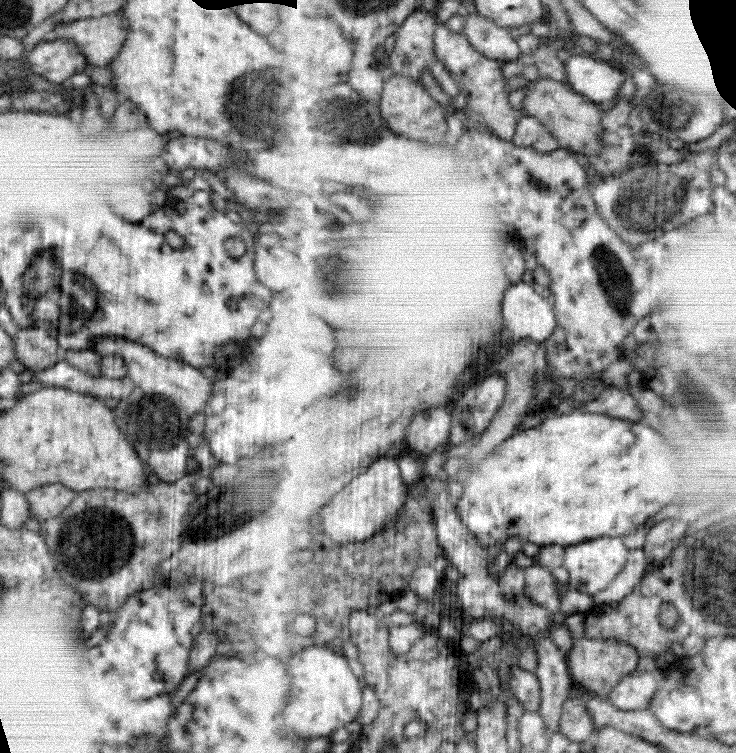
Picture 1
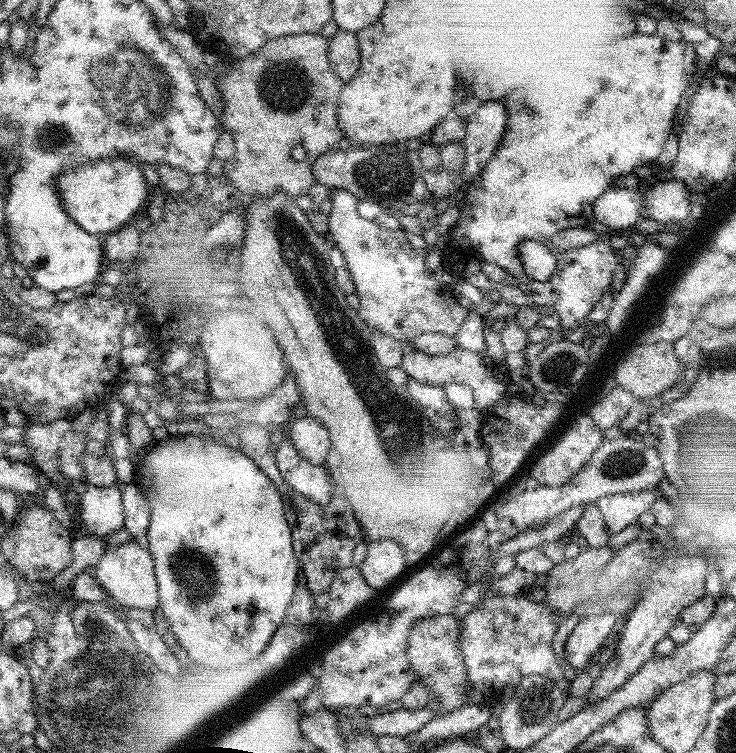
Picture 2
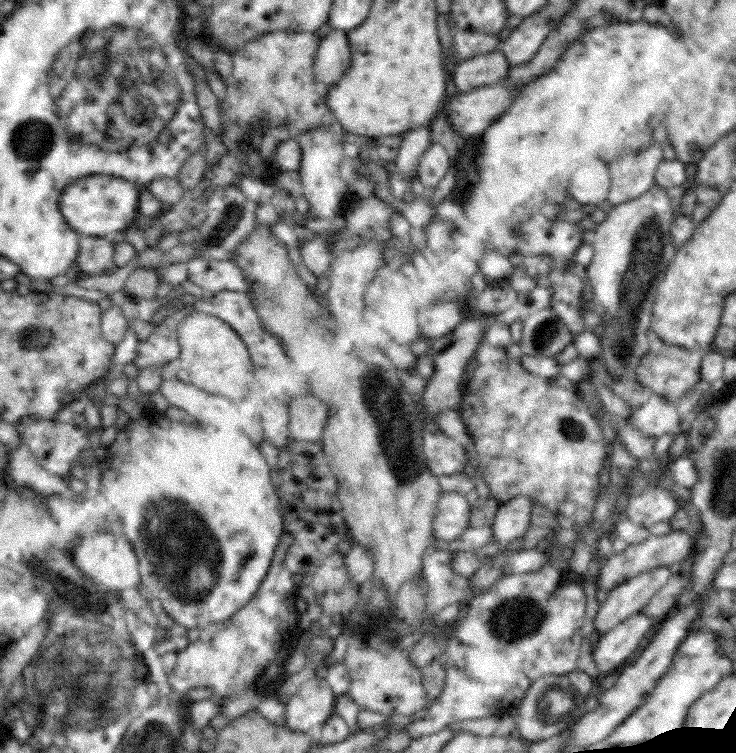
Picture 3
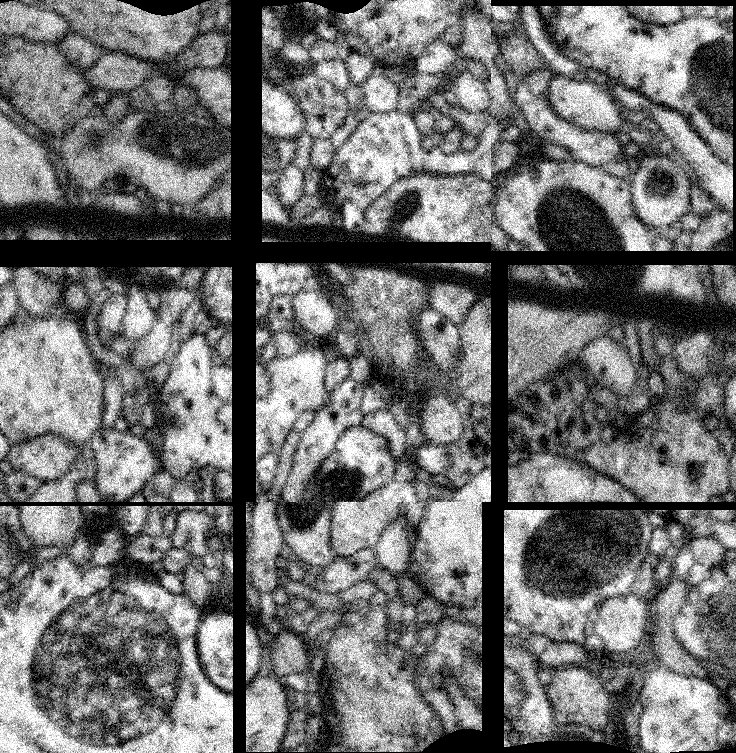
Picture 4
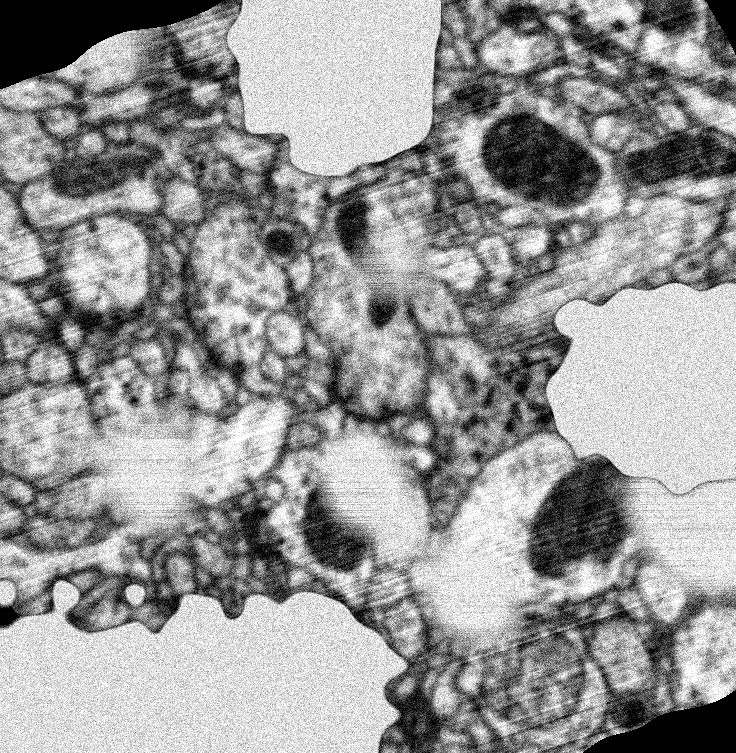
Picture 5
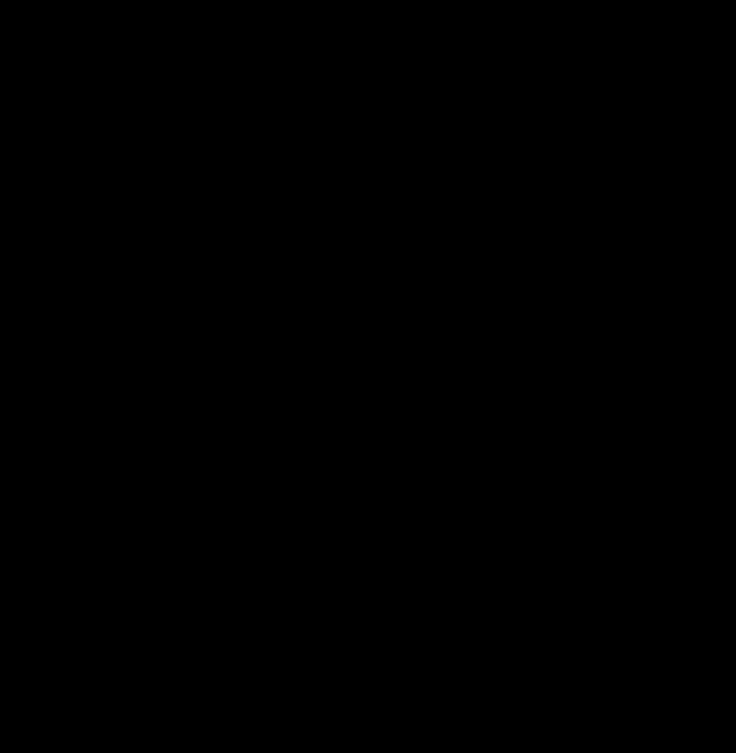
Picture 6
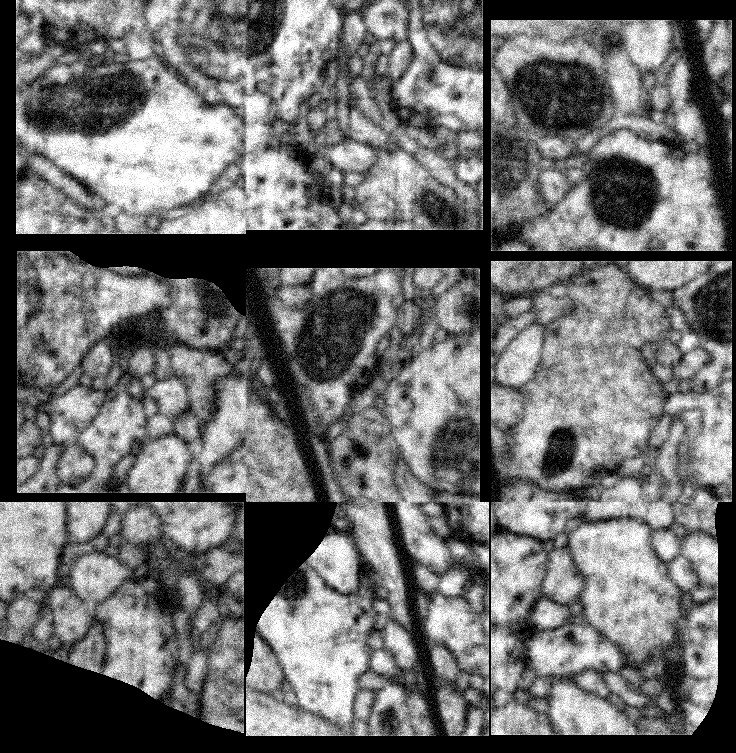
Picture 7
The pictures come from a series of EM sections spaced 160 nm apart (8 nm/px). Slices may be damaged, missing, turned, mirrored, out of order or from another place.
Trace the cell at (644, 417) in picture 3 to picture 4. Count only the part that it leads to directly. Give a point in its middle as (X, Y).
(379, 92)

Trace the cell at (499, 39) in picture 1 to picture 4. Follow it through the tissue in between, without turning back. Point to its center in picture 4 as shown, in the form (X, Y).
(531, 95)

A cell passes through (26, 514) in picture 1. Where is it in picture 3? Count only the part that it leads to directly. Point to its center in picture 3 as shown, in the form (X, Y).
(351, 7)

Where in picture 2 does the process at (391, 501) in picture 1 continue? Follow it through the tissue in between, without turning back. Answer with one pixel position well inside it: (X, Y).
(245, 364)

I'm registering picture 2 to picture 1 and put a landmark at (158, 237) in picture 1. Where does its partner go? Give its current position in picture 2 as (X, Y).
(581, 225)

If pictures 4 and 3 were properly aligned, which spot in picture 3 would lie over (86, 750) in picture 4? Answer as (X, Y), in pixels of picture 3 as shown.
(32, 57)

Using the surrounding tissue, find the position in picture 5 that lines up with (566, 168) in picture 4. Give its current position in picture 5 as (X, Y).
(527, 108)

